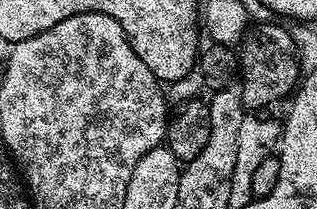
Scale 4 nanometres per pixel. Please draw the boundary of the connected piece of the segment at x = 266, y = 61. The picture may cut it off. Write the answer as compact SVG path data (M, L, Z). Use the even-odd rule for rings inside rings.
M252 23L237 45L237 83L247 110L267 110L278 100L286 101L294 93L301 78L299 49L290 31L279 24Z

